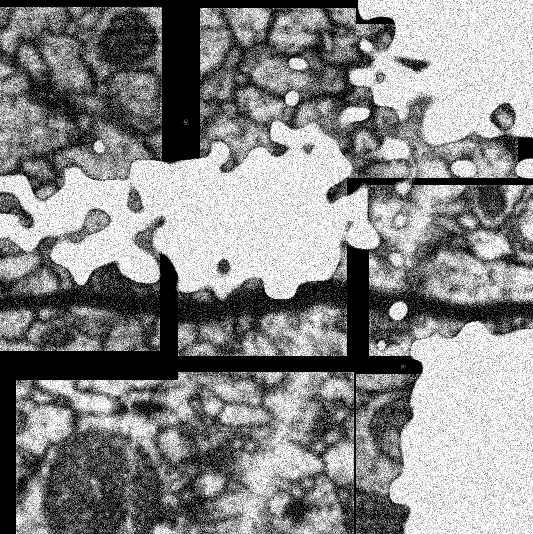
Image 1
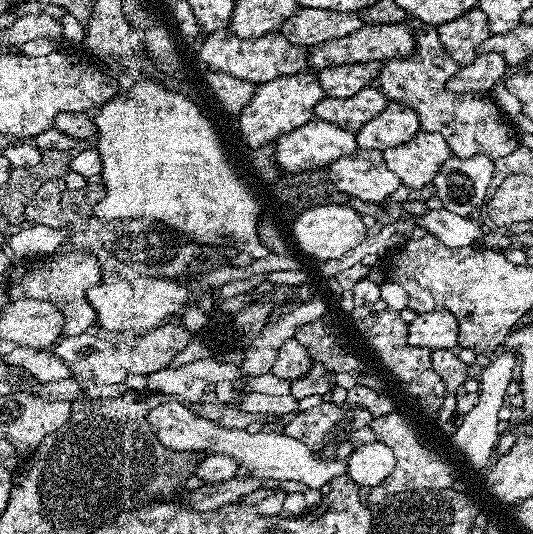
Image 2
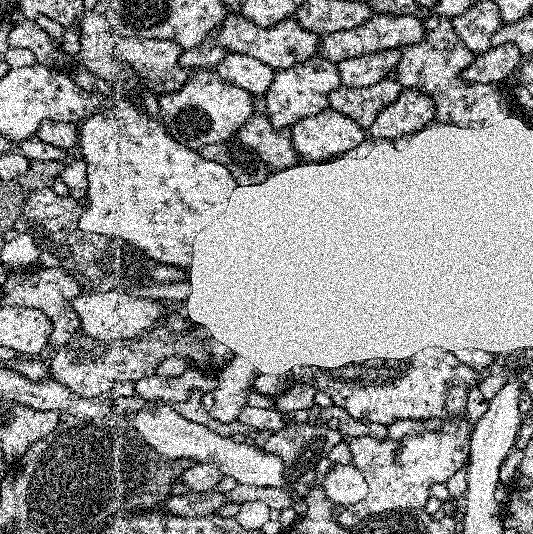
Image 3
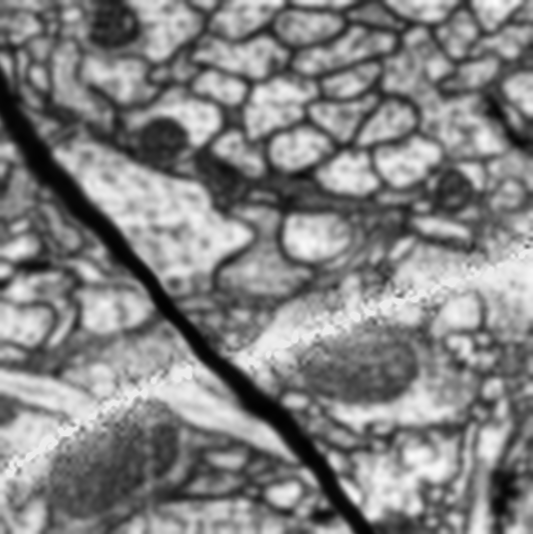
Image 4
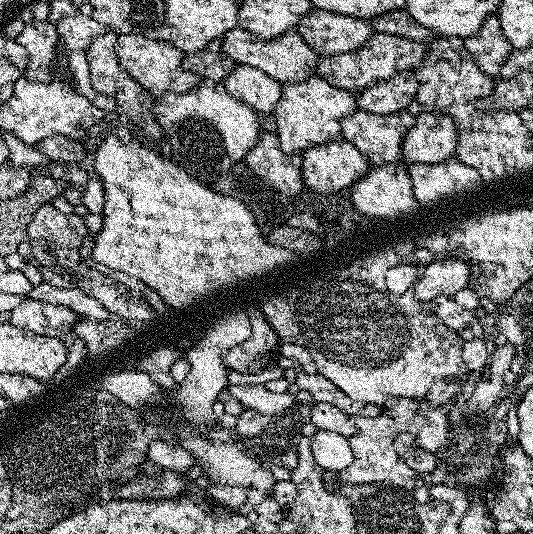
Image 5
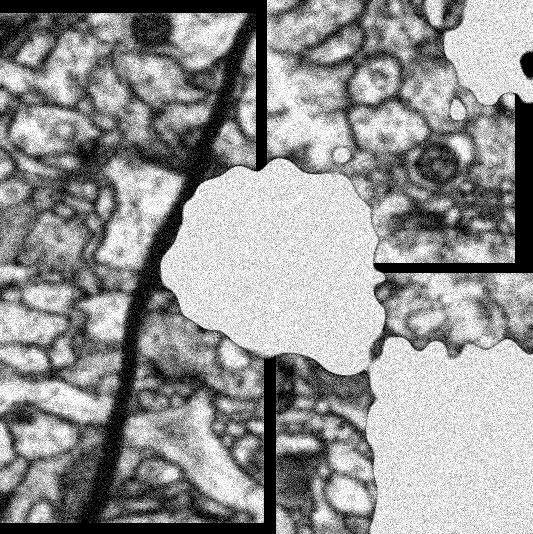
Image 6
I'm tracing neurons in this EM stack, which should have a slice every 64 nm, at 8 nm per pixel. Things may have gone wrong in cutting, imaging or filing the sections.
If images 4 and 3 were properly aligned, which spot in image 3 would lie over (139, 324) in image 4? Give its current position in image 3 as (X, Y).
(135, 329)

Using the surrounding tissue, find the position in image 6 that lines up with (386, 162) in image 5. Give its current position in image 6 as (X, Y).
(325, 110)

